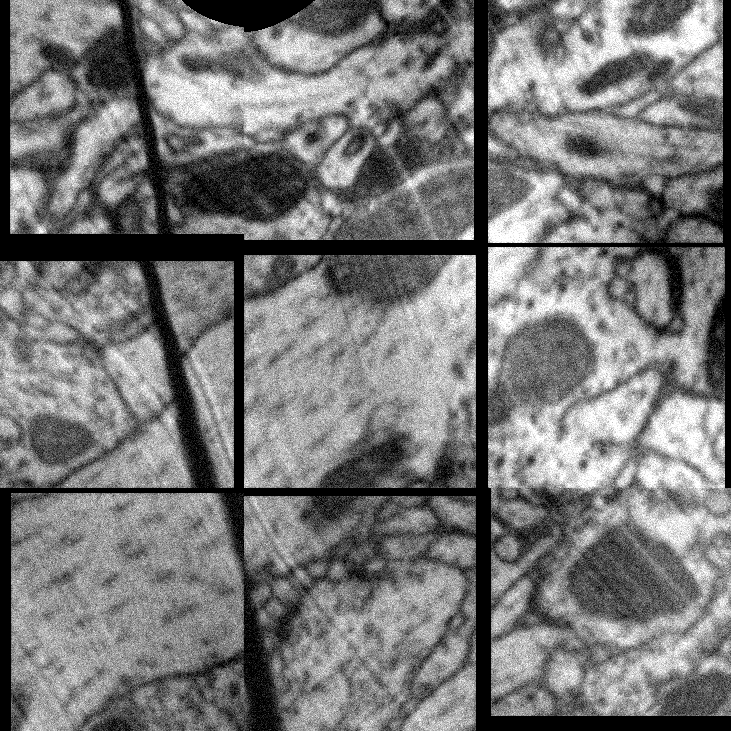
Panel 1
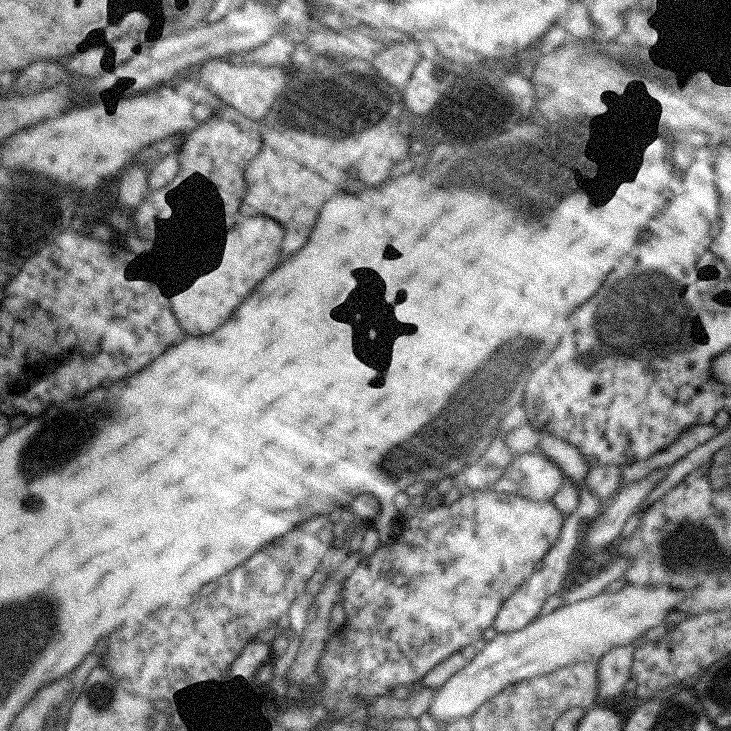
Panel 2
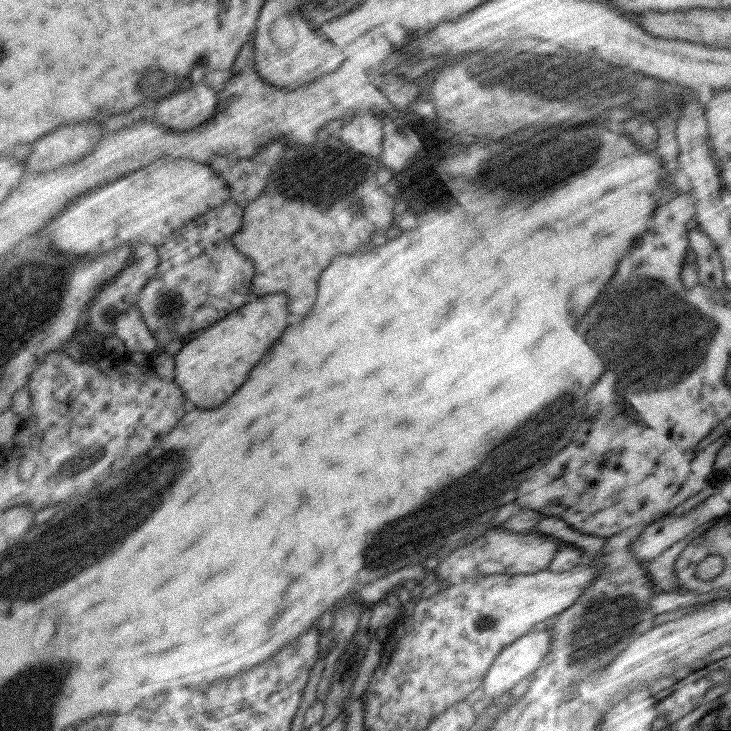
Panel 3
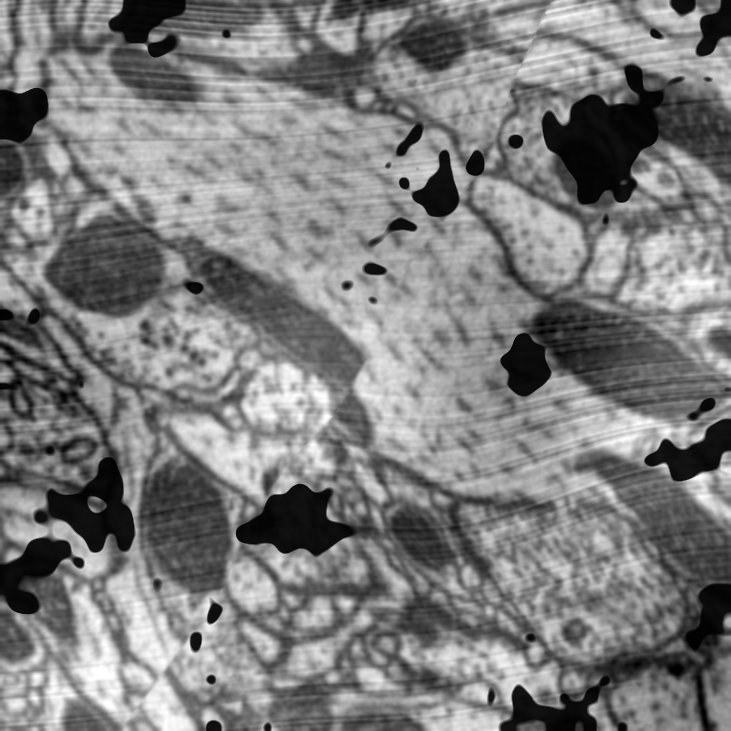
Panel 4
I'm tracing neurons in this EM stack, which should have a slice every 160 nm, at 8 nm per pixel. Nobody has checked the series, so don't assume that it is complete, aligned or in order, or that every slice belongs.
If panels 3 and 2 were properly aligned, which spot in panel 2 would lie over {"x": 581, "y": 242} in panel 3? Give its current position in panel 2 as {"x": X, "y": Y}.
{"x": 610, "y": 225}

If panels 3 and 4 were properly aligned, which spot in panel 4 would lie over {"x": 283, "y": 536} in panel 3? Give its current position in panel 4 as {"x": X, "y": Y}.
{"x": 459, "y": 425}

